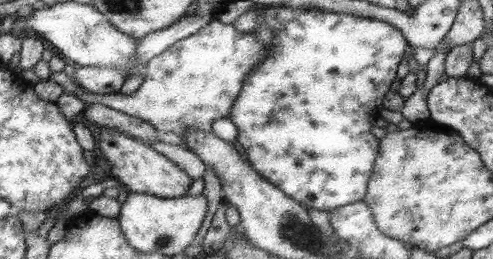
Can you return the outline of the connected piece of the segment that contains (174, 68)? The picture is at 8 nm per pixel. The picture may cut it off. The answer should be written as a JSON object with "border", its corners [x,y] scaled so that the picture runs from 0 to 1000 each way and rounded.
{"border":[[[438,73],[430,77],[418,104],[406,108],[402,124],[359,158],[329,208],[308,224],[292,255],[288,320],[280,332],[276,359],[268,367],[245,367],[241,355],[231,363],[187,363],[156,336],[156,328],[130,278],[103,278],[97,305],[118,320],[126,336],[128,359],[150,363],[168,402],[199,402],[227,425],[274,448],[286,467],[308,483],[312,498],[329,510],[353,510],[369,521],[381,506],[426,506],[428,471],[440,456],[462,448],[471,425],[473,394],[489,355],[491,317],[497,286],[507,282],[523,239],[544,216],[544,189],[523,166],[523,151],[507,127],[483,127],[479,108],[462,93],[448,93]]]}

